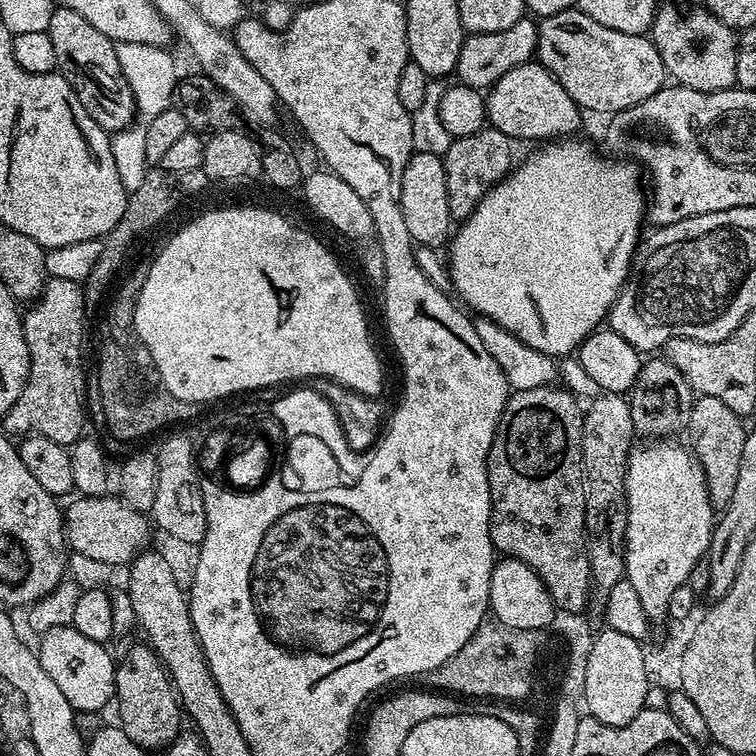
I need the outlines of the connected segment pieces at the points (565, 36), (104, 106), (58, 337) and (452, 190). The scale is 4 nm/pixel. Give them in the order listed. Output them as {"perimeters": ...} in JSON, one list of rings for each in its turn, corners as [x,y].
{"perimeters":[[[[575,7],[550,14],[536,29],[535,59],[574,98],[585,113],[615,114],[638,102],[646,102],[659,88],[665,87],[664,63],[647,35],[619,33],[602,26]]],[[[59,6],[53,7],[47,33],[50,42],[54,42],[56,67],[60,75],[72,83],[86,114],[90,114],[90,118],[109,134],[123,132],[137,115],[137,110],[130,82],[126,74],[122,74],[114,41],[106,38],[102,30],[94,30],[82,14],[74,14],[74,10]]],[[[51,278],[45,283],[44,289],[40,291],[39,296],[31,301],[29,312],[23,313],[24,337],[28,343],[28,353],[30,354],[30,366],[28,367],[28,377],[24,383],[22,394],[18,394],[18,398],[14,402],[14,406],[10,406],[8,413],[2,417],[4,424],[3,431],[12,438],[23,438],[29,434],[34,436],[45,436],[50,438],[50,442],[58,442],[65,446],[71,446],[85,435],[84,432],[84,368],[80,363],[84,360],[84,315],[86,309],[84,307],[84,290],[79,280],[67,280],[66,278]]],[[[485,126],[474,130],[474,134],[457,136],[451,143],[452,145],[442,152],[446,170],[446,198],[450,202],[453,221],[463,222],[478,206],[478,202],[482,202],[484,195],[512,171],[514,141],[502,134],[502,130]]]]}

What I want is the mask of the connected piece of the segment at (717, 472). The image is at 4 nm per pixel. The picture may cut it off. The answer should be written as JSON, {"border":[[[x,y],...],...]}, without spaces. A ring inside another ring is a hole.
{"border":[[[697,395],[692,401],[690,422],[686,436],[692,439],[690,451],[704,471],[704,481],[708,487],[708,496],[713,505],[723,506],[734,498],[734,486],[738,486],[738,466],[742,462],[742,446],[748,433],[745,421],[726,402],[718,398]]]}

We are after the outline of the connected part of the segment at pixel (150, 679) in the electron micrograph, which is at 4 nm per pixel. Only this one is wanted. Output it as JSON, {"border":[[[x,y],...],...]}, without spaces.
{"border":[[[147,643],[136,644],[124,657],[119,657],[116,665],[116,695],[114,697],[114,709],[120,715],[118,726],[130,738],[130,742],[138,742],[138,746],[149,750],[163,750],[181,735],[180,716],[182,720],[182,705],[177,697],[176,689],[172,687],[172,682],[168,671],[164,669],[159,656]]]}

